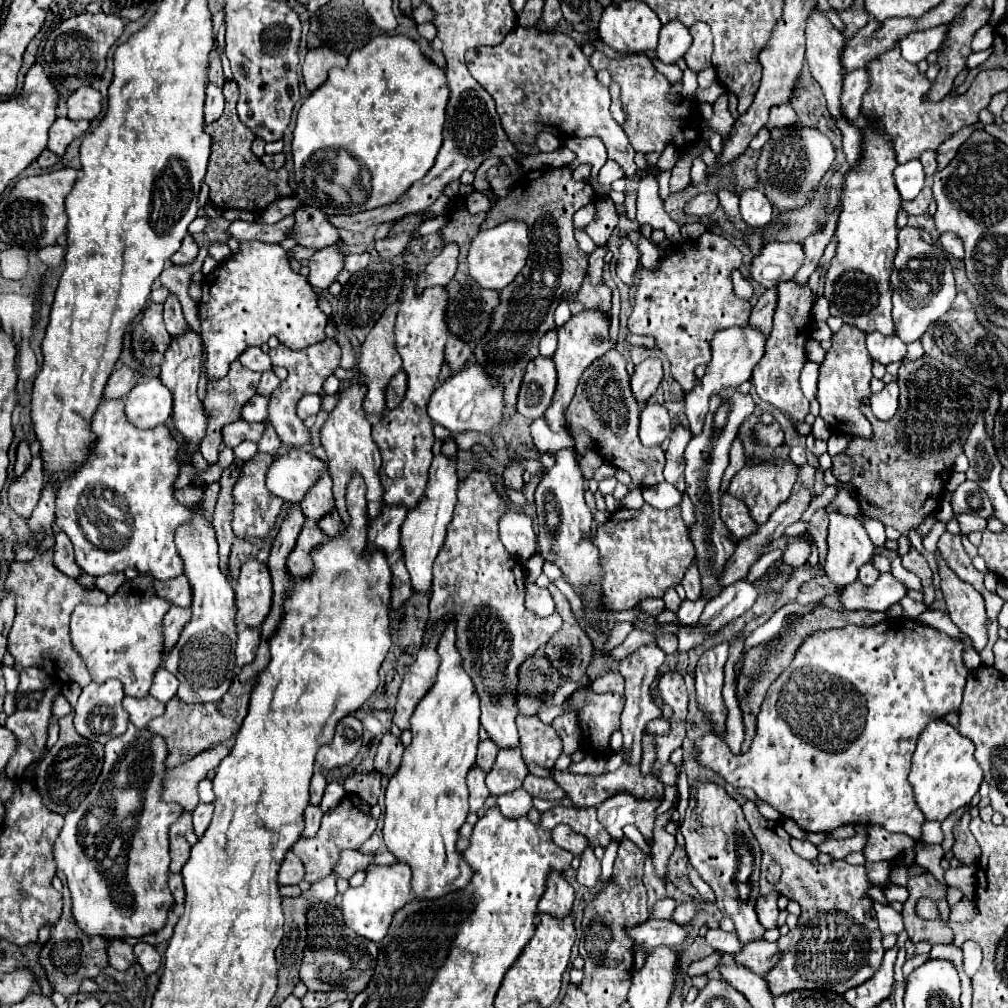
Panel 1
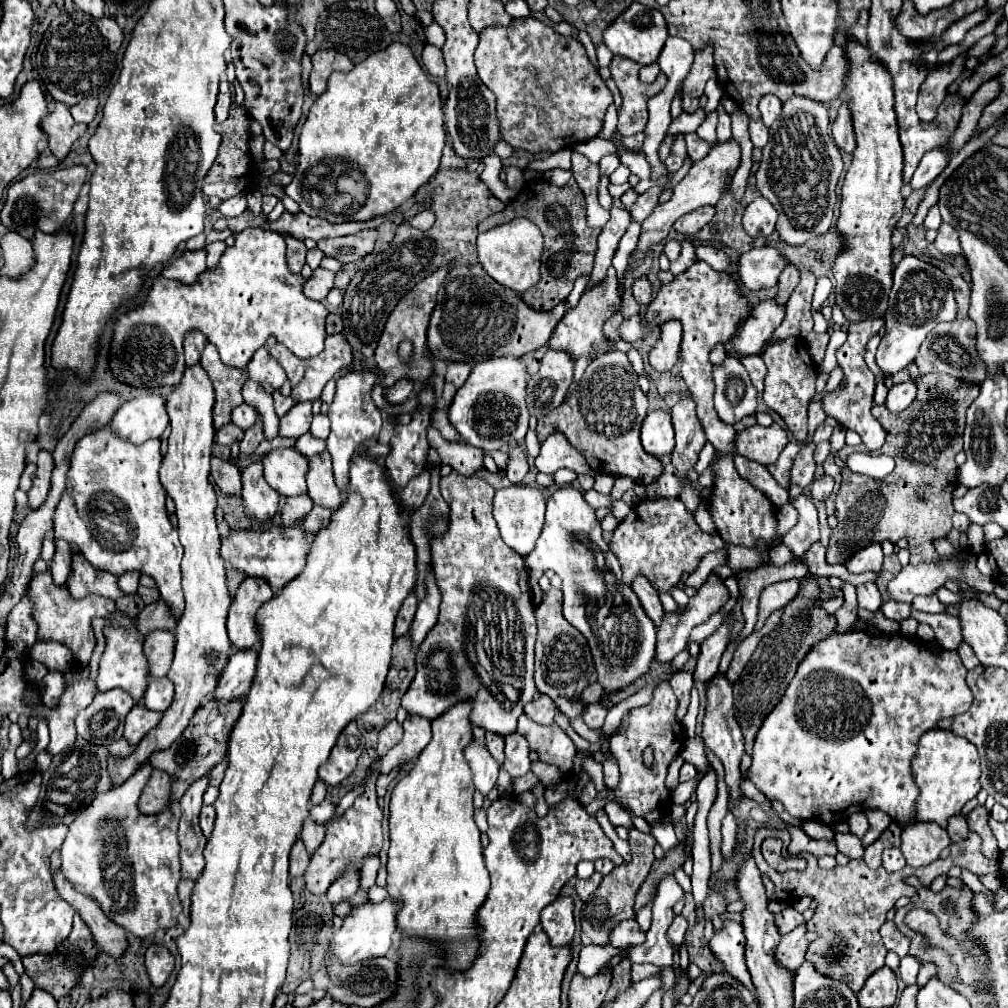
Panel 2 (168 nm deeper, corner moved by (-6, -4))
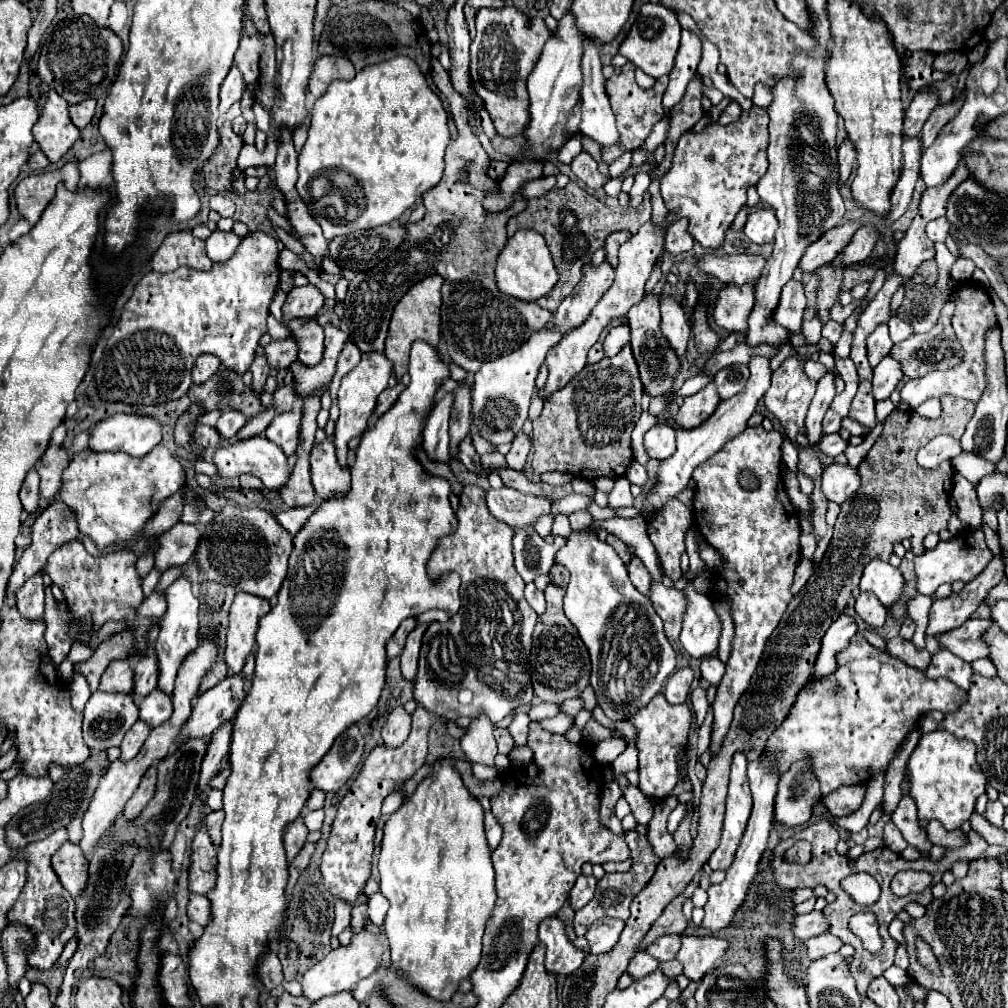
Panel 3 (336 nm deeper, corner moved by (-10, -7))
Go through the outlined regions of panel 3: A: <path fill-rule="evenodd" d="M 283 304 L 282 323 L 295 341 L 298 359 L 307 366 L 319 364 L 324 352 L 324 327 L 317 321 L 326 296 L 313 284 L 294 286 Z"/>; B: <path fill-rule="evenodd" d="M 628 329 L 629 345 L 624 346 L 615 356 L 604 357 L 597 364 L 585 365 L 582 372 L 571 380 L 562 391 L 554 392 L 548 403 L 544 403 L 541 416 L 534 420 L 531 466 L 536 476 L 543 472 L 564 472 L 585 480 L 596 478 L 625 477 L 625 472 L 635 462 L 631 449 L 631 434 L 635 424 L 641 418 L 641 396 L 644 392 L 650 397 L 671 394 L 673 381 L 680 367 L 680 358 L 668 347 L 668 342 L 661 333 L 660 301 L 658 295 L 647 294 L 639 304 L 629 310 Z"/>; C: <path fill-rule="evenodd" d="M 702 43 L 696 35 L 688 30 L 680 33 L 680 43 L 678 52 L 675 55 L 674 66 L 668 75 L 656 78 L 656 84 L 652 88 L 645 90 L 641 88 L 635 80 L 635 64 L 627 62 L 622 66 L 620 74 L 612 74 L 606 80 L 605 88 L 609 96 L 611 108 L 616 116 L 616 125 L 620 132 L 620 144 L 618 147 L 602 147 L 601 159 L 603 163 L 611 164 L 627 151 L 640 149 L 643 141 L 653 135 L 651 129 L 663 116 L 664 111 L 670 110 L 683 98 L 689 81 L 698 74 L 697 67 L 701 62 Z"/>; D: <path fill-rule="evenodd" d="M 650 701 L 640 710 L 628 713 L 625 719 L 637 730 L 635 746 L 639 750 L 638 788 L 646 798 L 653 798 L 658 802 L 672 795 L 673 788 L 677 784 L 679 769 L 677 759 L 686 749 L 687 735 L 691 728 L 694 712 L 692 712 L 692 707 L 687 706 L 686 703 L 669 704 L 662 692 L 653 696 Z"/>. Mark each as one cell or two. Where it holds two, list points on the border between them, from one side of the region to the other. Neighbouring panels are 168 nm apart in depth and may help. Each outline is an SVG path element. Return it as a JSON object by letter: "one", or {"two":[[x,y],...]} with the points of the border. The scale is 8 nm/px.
{"A":{"two":[[316,317],[311,315],[292,318],[286,324]]},"B":{"two":[[629,344],[632,356],[638,367],[644,391]]},"C":{"two":[[668,75],[668,84],[661,97],[661,104],[664,110]]},"D":"one"}

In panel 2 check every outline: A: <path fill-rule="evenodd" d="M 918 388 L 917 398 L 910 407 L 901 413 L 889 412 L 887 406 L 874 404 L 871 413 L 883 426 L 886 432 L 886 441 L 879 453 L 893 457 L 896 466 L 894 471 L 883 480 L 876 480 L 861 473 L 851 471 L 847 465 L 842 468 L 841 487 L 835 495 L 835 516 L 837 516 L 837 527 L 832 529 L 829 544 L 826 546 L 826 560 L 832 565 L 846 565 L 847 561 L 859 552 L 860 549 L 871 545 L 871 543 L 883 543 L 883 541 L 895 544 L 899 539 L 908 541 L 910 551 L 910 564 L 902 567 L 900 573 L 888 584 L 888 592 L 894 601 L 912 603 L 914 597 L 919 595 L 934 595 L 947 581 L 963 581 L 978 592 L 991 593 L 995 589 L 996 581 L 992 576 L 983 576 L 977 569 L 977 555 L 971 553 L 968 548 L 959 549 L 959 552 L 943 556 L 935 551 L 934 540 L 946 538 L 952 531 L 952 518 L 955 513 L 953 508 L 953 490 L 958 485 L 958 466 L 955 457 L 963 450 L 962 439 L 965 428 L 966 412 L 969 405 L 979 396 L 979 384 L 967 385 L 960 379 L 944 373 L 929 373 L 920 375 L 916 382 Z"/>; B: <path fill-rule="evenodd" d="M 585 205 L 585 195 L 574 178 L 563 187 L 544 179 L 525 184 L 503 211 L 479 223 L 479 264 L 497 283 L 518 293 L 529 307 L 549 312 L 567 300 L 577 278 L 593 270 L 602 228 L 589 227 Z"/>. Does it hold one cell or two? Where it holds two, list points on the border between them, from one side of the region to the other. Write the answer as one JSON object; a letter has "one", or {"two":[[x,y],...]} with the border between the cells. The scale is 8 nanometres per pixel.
{"A":{"two":[[938,555],[929,562],[923,561],[914,565],[909,564]]},"B":{"two":[[478,232],[517,217],[525,217],[540,230],[543,249],[539,280],[521,295]]}}

